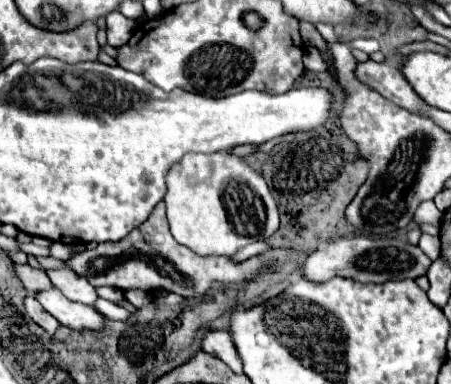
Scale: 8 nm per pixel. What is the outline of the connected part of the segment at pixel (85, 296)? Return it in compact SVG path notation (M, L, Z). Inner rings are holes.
M68 268L48 270L48 278L50 278L52 286L56 286L68 300L74 300L80 304L94 304L98 298L94 286L84 276L72 272Z

